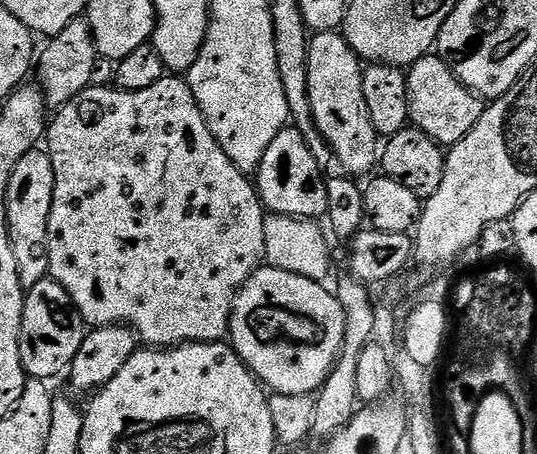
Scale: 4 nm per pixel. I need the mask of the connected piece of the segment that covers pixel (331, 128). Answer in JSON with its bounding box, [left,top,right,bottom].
[308,30,380,175]

